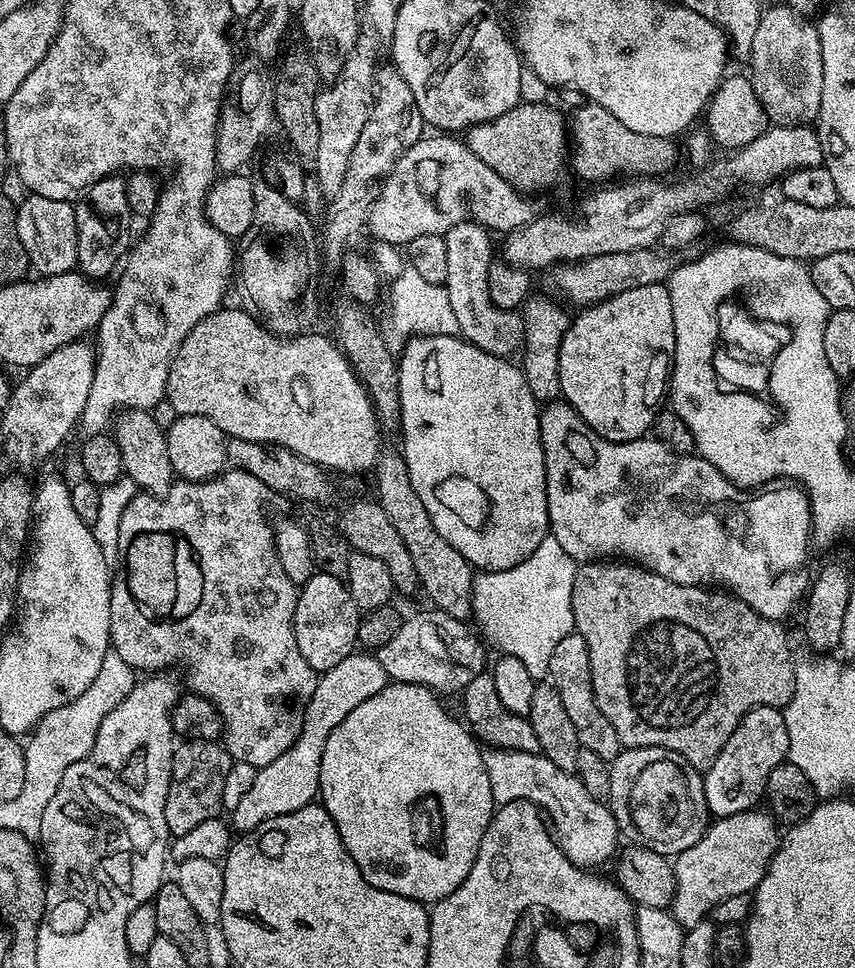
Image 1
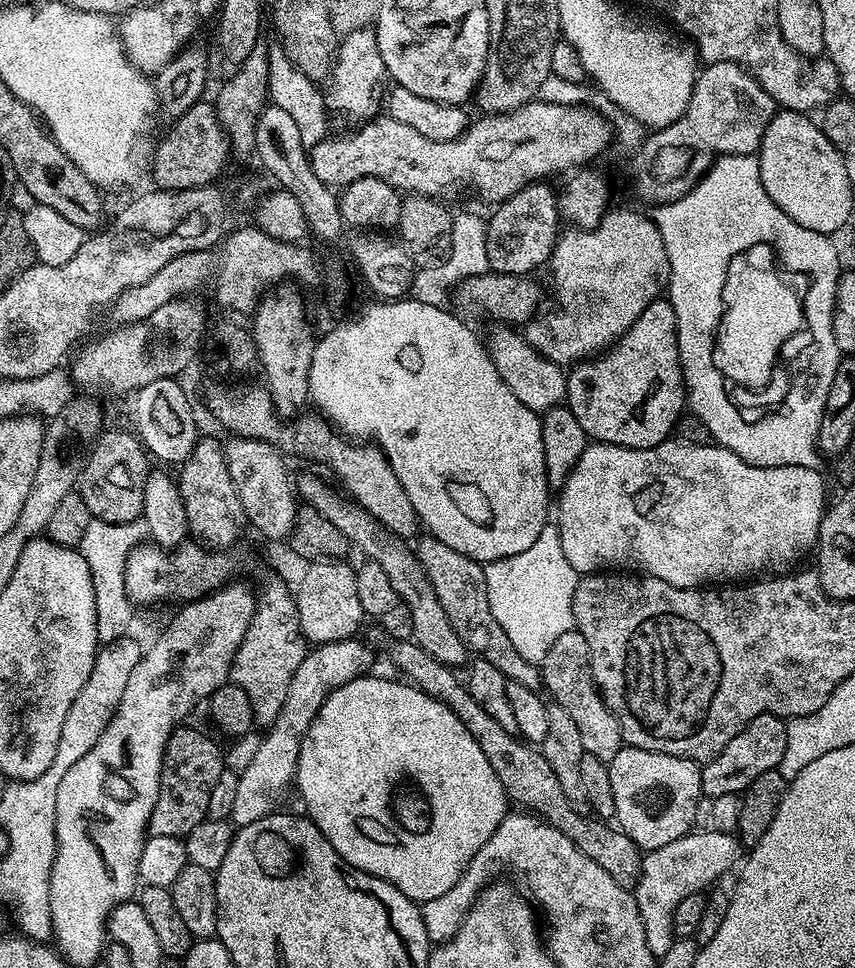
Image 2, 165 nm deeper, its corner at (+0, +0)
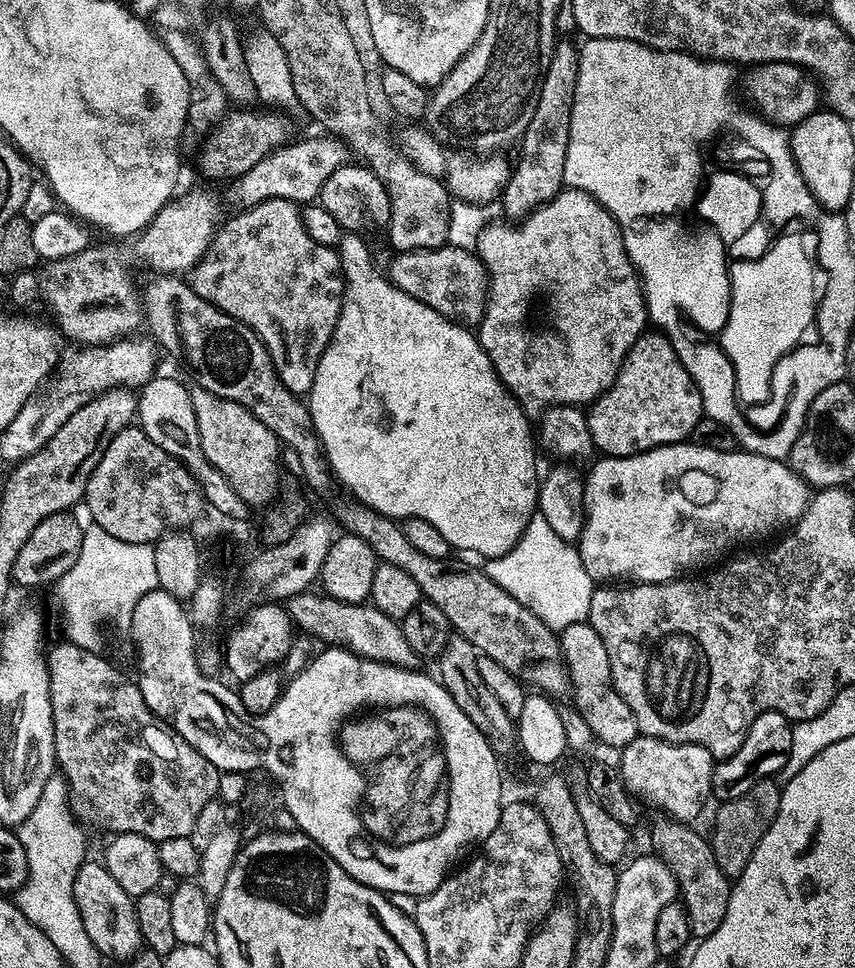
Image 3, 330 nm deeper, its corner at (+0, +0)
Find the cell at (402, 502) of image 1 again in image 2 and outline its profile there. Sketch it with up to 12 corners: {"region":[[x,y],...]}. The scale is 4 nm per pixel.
{"region":[[430,534],[414,544],[454,634],[509,682],[540,692],[490,610],[484,564]]}

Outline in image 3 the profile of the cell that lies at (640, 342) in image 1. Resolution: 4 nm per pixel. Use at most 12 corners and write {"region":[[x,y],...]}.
{"region":[[663,331],[634,342],[586,415],[604,456],[687,441],[705,419]]}

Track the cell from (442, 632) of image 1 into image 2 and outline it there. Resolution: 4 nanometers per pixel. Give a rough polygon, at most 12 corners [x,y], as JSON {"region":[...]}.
{"region":[[360,638],[315,645],[237,778],[231,823],[277,811],[300,743],[336,688],[365,675]]}

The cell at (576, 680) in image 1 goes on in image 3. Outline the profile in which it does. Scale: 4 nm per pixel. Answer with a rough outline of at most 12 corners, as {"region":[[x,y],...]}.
{"region":[[598,630],[558,637],[571,703],[605,749],[638,734]]}

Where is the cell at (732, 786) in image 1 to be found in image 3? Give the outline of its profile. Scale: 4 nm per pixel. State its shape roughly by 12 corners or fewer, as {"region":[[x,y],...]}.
{"region":[[758,714],[712,769],[712,796],[733,800],[790,758],[793,721]]}

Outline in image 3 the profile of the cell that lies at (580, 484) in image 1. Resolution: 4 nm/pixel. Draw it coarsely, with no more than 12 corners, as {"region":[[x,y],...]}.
{"region":[[691,442],[586,472],[596,582],[665,584],[795,525],[783,460]]}

